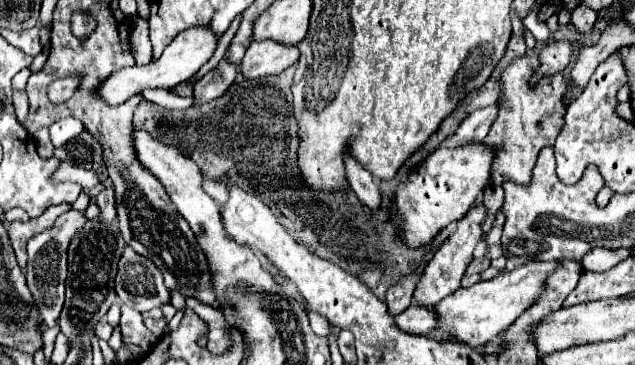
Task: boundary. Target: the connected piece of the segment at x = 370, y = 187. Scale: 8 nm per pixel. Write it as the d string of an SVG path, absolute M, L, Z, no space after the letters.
M345 160L345 168L347 168L347 180L351 190L359 196L363 204L367 204L371 210L377 212L381 208L381 190L373 180L373 176L353 160Z

